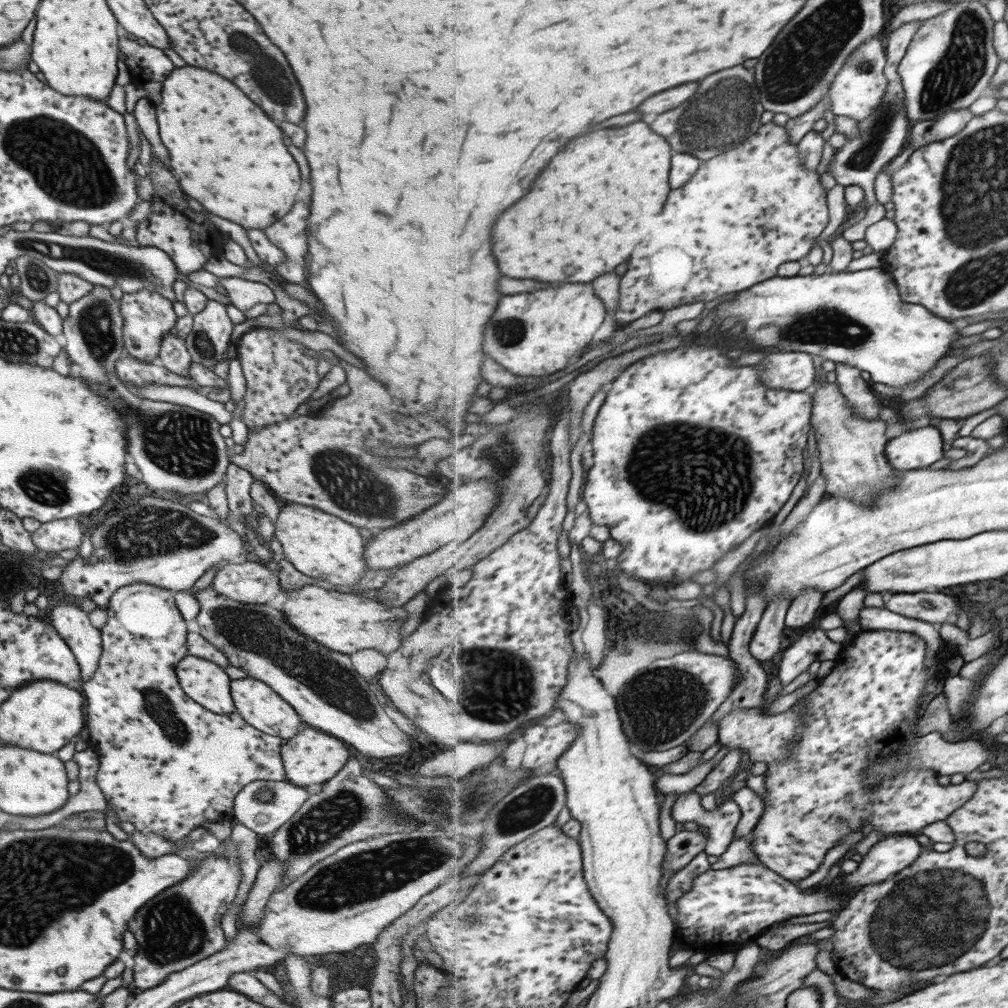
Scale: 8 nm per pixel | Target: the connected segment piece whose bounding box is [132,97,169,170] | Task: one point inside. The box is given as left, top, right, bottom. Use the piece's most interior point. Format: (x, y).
(143, 111)

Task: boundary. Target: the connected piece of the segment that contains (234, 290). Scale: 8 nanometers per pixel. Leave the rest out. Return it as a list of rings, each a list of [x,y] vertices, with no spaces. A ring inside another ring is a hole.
[[[228,277],[219,278],[219,285],[225,288],[231,305],[241,312],[245,312],[255,304],[269,304],[274,301],[272,290],[261,282]]]

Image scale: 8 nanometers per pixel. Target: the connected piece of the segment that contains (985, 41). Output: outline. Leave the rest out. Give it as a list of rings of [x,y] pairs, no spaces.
[[[983,1],[956,3],[953,8],[923,22],[898,68],[904,84],[908,116],[913,122],[939,119],[952,110],[970,108],[976,100],[988,93],[991,78],[1001,64],[994,47],[995,25],[996,22]]]

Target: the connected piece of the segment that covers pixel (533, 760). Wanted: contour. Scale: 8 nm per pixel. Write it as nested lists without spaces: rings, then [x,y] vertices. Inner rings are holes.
[[[564,720],[555,726],[543,726],[536,723],[523,730],[526,740],[525,761],[523,768],[531,772],[543,764],[557,763],[559,758],[569,750],[577,738],[580,724]]]

